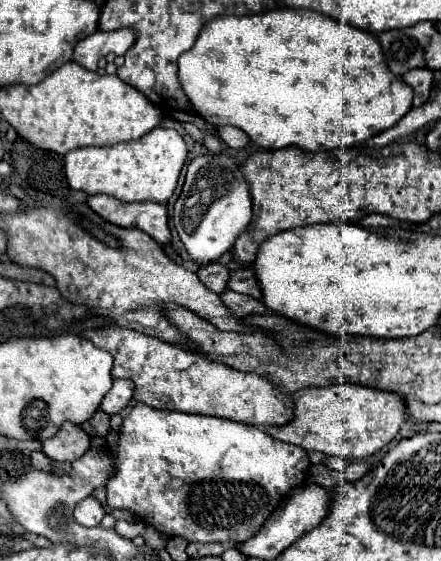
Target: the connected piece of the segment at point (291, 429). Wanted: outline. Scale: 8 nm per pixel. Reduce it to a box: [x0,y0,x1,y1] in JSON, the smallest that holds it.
[267,384,407,460]

